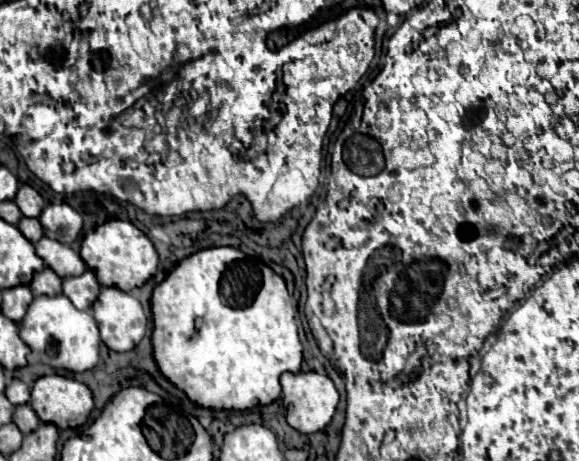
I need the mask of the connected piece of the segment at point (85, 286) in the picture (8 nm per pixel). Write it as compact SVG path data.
M86 270L82 276L76 278L64 278L64 294L72 300L72 304L78 310L90 312L98 292L100 292L100 284L96 282L92 270Z

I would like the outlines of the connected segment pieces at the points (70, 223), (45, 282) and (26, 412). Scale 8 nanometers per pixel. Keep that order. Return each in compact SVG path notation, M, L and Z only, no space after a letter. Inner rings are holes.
M50 204L38 218L44 226L44 234L62 244L72 244L82 230L82 216L68 204Z
M44 268L30 282L30 290L34 296L42 296L42 294L58 296L58 294L62 294L62 278L54 270Z
M24 404L24 406L16 406L16 412L12 416L12 422L20 428L22 434L30 434L34 428L38 428L40 420L36 416L36 412L32 410L30 404Z

